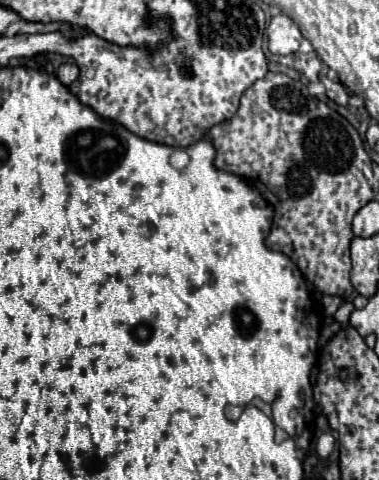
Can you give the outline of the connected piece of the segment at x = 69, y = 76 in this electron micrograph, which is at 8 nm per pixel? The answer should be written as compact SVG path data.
M63 63L59 69L57 69L57 79L61 81L61 85L69 87L75 79L79 77L79 67L75 63Z

